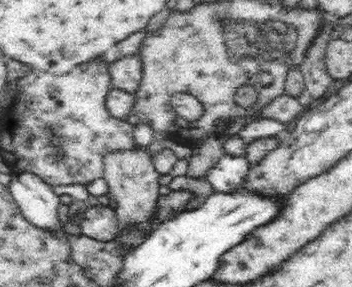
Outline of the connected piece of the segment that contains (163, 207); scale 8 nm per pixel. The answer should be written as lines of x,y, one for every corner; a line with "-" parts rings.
182,188
179,190
170,190
167,195
158,195
153,213
148,219
146,227
138,229
137,234
141,234
141,238
144,236
150,236
153,231
157,230
157,227
161,226
161,223
168,222
169,219
175,218
176,215
187,211
193,204
193,199
196,199
196,192
189,190
188,188

